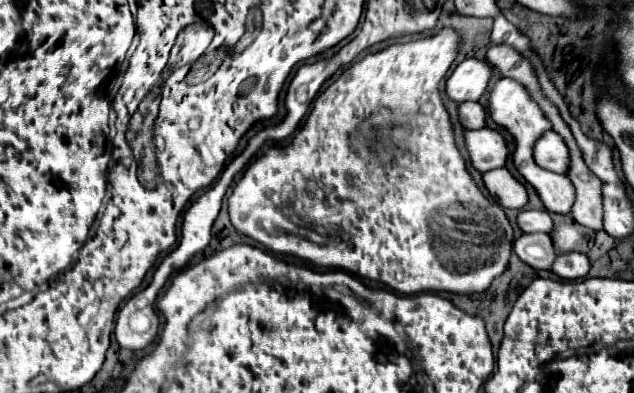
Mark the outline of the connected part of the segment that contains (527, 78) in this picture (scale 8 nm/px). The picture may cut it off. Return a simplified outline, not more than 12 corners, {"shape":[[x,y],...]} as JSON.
{"shape":[[489,46],[487,62],[517,80],[533,100],[543,96],[529,60],[515,48]]}

